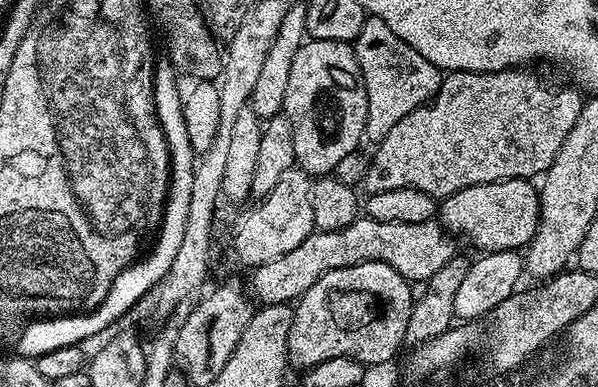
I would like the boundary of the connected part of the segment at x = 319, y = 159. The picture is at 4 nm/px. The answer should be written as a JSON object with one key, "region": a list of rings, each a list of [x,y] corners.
{"region":[[[334,40],[305,41],[294,56],[294,64],[290,64],[290,81],[286,83],[286,98],[282,111],[290,120],[290,132],[294,136],[294,156],[296,166],[309,176],[328,176],[339,162],[344,162],[356,150],[360,138],[365,137],[364,125],[368,115],[366,88],[362,80],[362,72],[356,63],[356,51],[349,43]]]}

